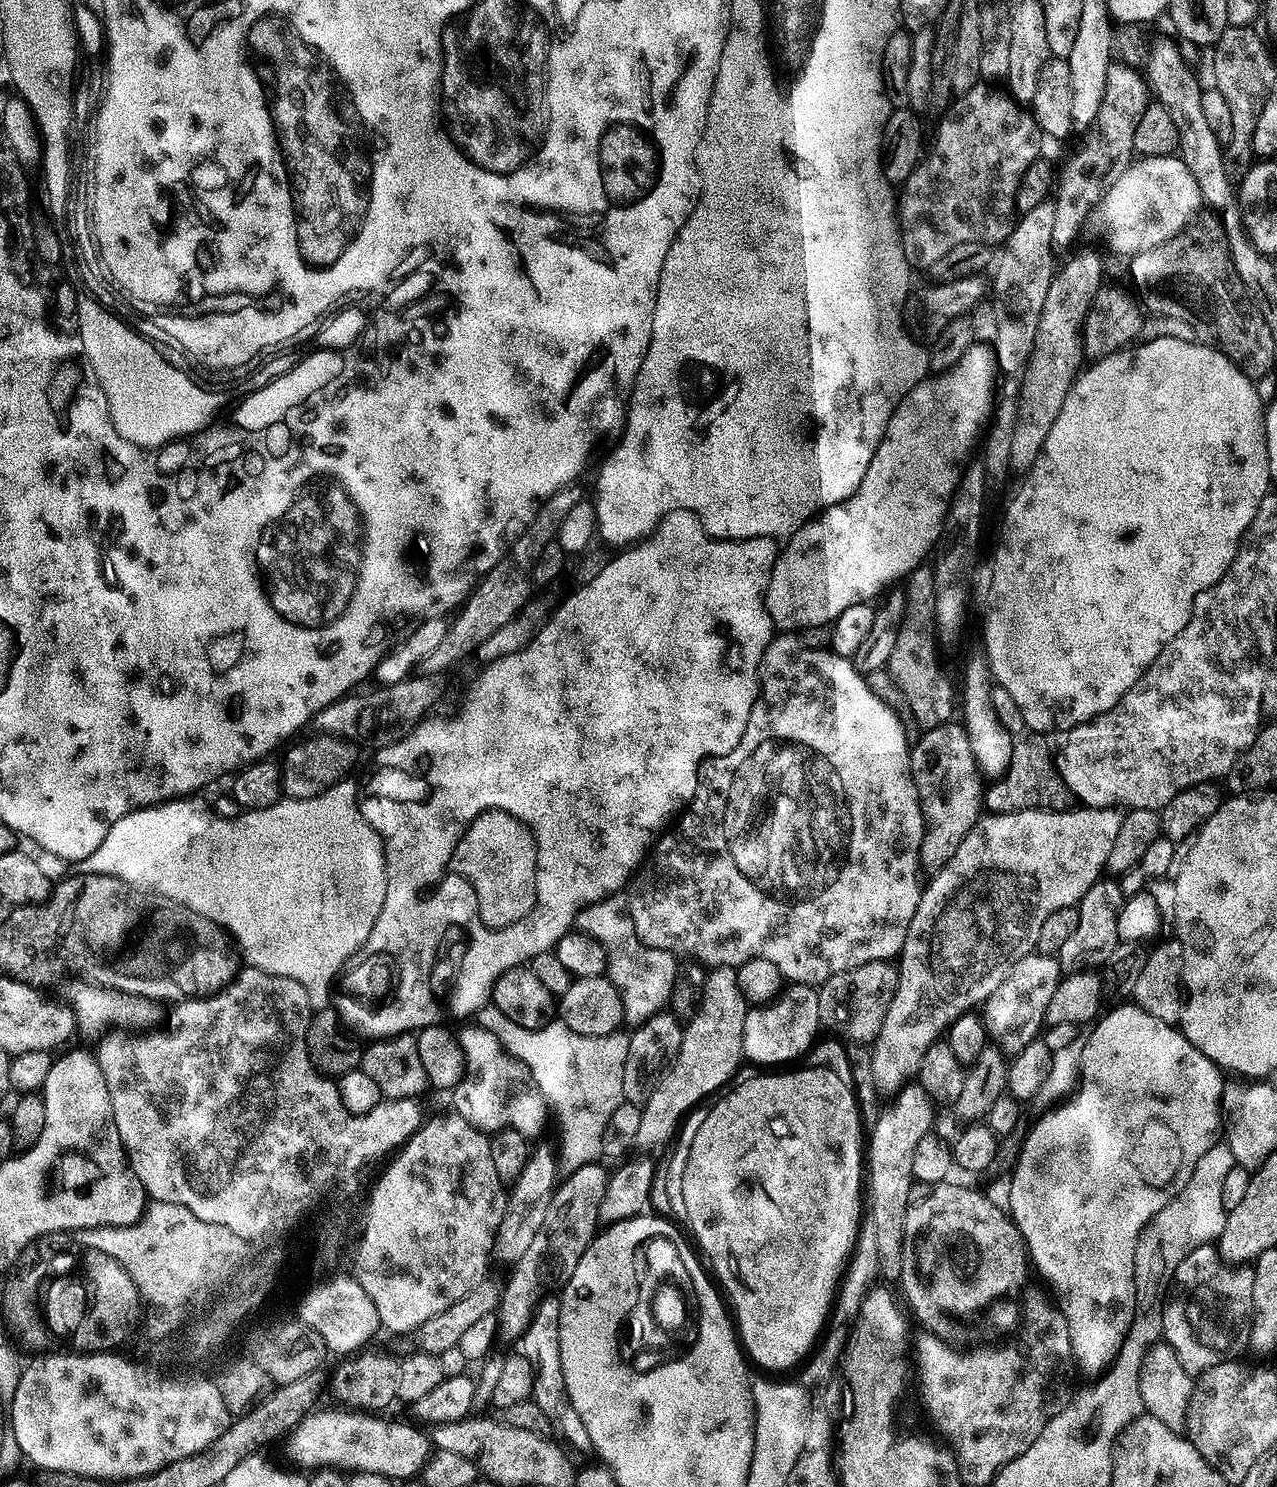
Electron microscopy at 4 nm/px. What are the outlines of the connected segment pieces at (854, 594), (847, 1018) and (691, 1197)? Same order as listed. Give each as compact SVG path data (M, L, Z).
M987 343L972 344L952 369L934 379L925 378L910 390L910 394L906 394L906 398L898 401L886 426L886 434L874 450L874 458L866 464L866 474L857 483L852 497L846 502L837 502L833 508L821 511L819 516L803 523L779 549L764 595L764 605L777 629L798 634L803 628L831 625L842 610L875 601L885 589L899 581L896 580L899 576L907 577L921 567L925 563L924 555L928 551L929 555L937 547L944 531L944 515L965 463L964 455L980 423L984 420L984 424L993 411L994 389L998 384L996 354Z
M886 960L866 962L862 966L854 966L854 970L834 974L818 988L818 1014L821 1025L825 1029L833 1028L836 1031L833 1033L858 1044L875 1041L882 1030L886 1010L890 1010L890 998L894 998L897 982L897 965Z
M801 1066L797 1072L788 1071L792 1070L772 1070L769 1071L772 1072L769 1076L757 1074L741 1079L741 1084L729 1096L719 1097L721 1100L705 1114L704 1121L697 1126L696 1132L691 1133L690 1158L686 1158L686 1171L682 1178L682 1199L686 1201L684 1216L696 1235L695 1243L698 1248L700 1243L699 1251L704 1251L712 1259L711 1271L714 1276L716 1271L715 1279L723 1295L730 1301L743 1351L750 1357L753 1365L761 1364L764 1368L773 1368L776 1371L773 1373L776 1374L783 1373L780 1372L783 1368L794 1367L801 1359L800 1364L813 1351L818 1340L816 1335L819 1334L824 1319L829 1319L838 1281L845 1271L846 1261L853 1251L857 1231L862 1223L862 1121L860 1105L856 1103L856 1093L853 1092L851 1084L842 1082L842 1078L830 1074L830 1070L825 1068Z

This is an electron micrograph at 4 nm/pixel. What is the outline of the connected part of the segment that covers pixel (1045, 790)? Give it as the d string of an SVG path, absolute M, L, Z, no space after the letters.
M1020 738L1012 745L1012 753L1010 754L1010 766L1006 766L1006 770L1000 776L995 777L984 789L984 808L989 813L997 814L999 812L1021 812L1022 810L1042 810L1043 812L1067 812L1073 807L1074 797L1072 791L1066 786L1066 782L1062 782L1059 772L1057 772L1050 752L1043 748L1040 744L1028 740L1032 738Z

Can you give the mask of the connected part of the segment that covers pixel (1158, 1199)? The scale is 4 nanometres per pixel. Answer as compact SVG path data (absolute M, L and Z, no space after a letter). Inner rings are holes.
M1135 1002L1127 1003L1120 1004L1109 1012L1107 1009L1091 1025L1087 1033L1085 1049L1082 1050L1080 1058L1078 1083L1067 1099L1049 1107L1045 1111L1049 1112L1045 1116L1038 1117L1036 1125L1029 1130L1028 1137L1020 1148L1020 1157L1016 1160L1012 1181L1008 1184L1008 1204L1006 1203L1007 1211L1018 1226L1025 1244L1028 1245L1031 1267L1035 1271L1037 1268L1048 1279L1053 1292L1051 1295L1070 1326L1073 1355L1081 1371L1096 1372L1095 1374L1103 1373L1116 1357L1130 1330L1130 1322L1134 1318L1136 1239L1140 1237L1146 1225L1152 1223L1157 1214L1190 1182L1190 1174L1194 1174L1194 1166L1197 1165L1198 1158L1218 1143L1218 1137L1222 1132L1222 1109L1219 1103L1224 1088L1224 1081L1222 1082L1220 1078L1222 1069L1213 1060L1206 1058L1206 1054L1202 1054L1198 1046L1189 1042L1179 1027L1162 1022L1162 1018L1154 1018L1154 1014L1146 1014L1146 1010L1142 1010Z

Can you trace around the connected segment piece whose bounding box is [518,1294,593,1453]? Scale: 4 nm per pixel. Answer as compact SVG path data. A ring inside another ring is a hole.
M545 1295L533 1310L529 1326L518 1339L519 1355L528 1357L529 1362L534 1366L536 1377L534 1378L534 1390L532 1391L536 1405L546 1414L546 1418L552 1424L553 1429L558 1433L559 1439L573 1453L593 1451L590 1442L590 1434L586 1434L586 1426L582 1423L582 1418L578 1418L578 1410L574 1410L574 1402L570 1402L566 1382L562 1374L562 1350L558 1342L558 1322L560 1321L560 1297Z

